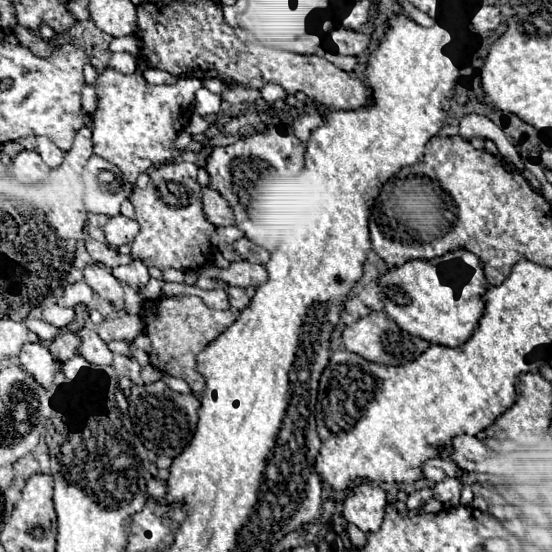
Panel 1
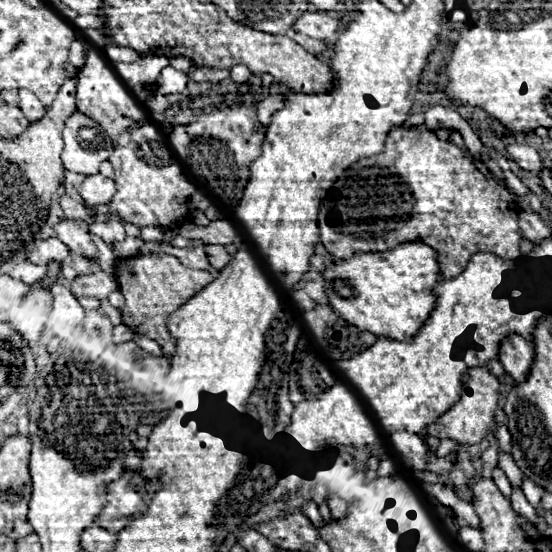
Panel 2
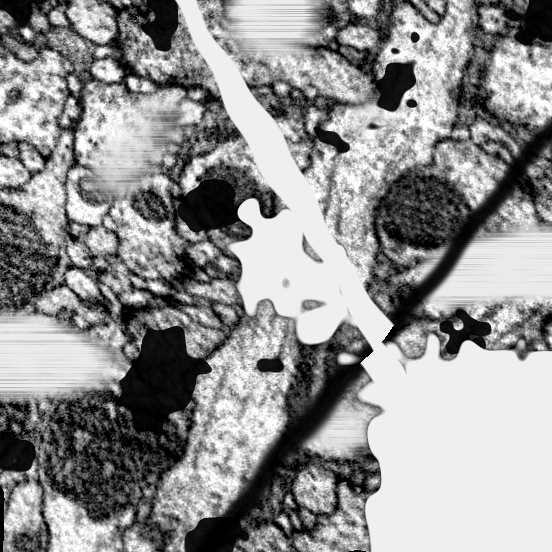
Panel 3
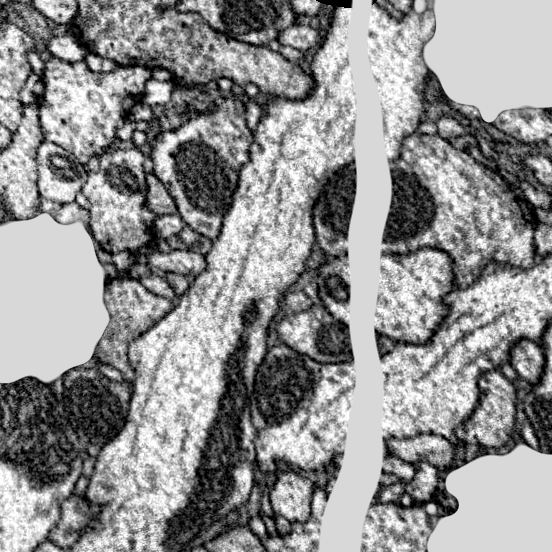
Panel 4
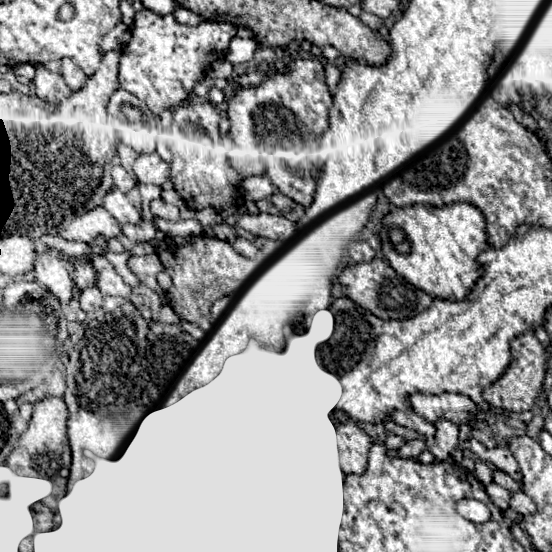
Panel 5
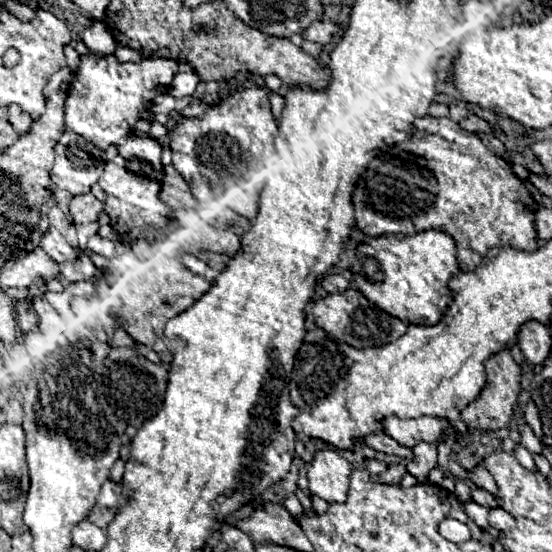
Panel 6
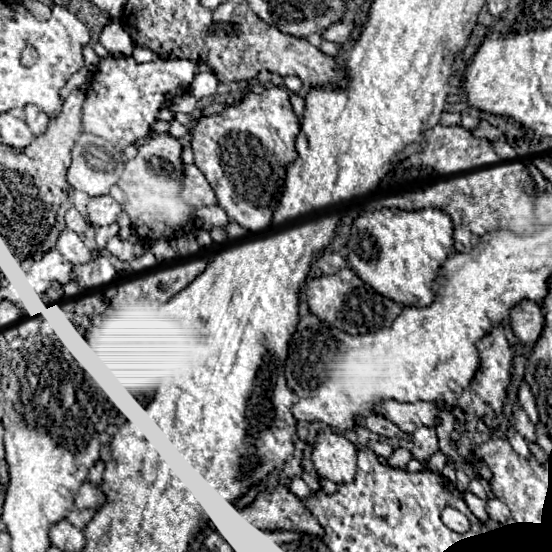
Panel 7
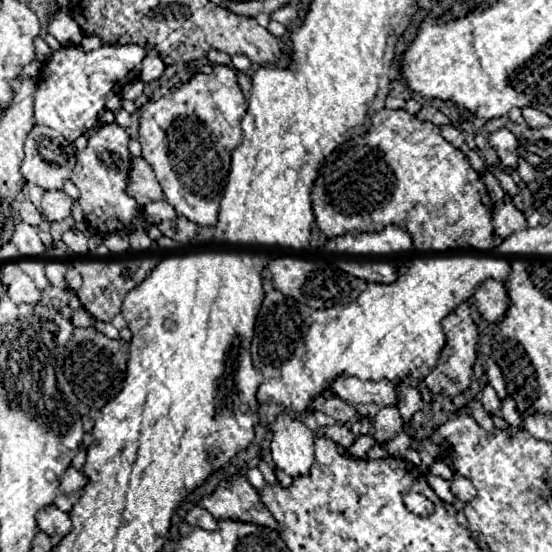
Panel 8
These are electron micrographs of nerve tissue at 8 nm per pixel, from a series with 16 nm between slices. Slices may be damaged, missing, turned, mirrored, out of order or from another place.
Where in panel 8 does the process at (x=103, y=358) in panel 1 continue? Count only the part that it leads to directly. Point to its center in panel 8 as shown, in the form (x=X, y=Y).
(x=20, y=289)

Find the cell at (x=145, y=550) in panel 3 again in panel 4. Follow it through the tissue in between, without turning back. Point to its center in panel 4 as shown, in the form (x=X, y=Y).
(x=76, y=514)

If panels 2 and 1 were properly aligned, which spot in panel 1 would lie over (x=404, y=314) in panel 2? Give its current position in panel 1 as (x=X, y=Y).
(x=454, y=321)

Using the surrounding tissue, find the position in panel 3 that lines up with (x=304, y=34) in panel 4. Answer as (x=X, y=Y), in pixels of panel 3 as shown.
(x=363, y=35)

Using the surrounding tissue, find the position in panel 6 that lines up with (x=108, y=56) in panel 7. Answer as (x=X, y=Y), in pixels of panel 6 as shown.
(x=90, y=56)

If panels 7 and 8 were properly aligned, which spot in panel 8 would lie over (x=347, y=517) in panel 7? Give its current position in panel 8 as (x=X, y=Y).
(x=303, y=514)

